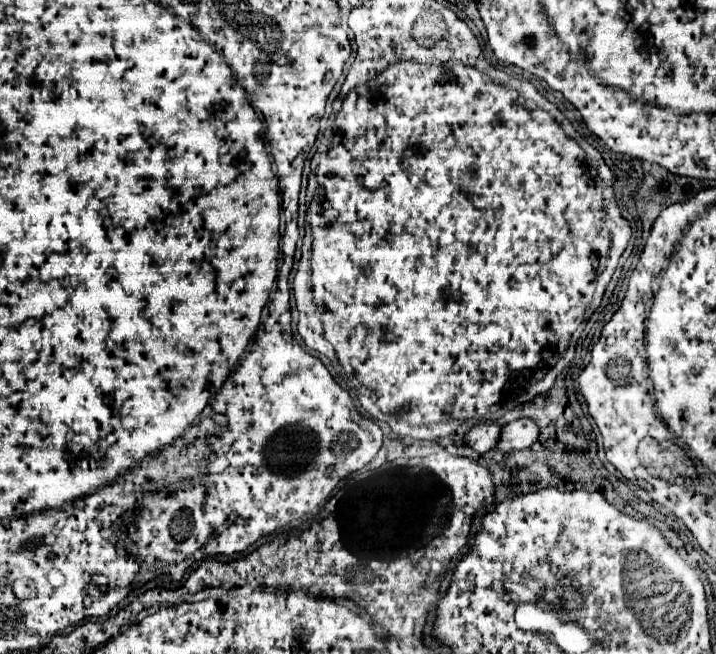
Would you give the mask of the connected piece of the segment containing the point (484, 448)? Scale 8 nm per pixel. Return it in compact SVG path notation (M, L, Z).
M477 425L477 427L473 427L467 435L465 435L465 441L467 441L467 445L471 447L471 449L475 449L477 453L487 453L487 451L491 451L495 445L497 445L497 441L499 441L499 437L501 437L501 425Z

